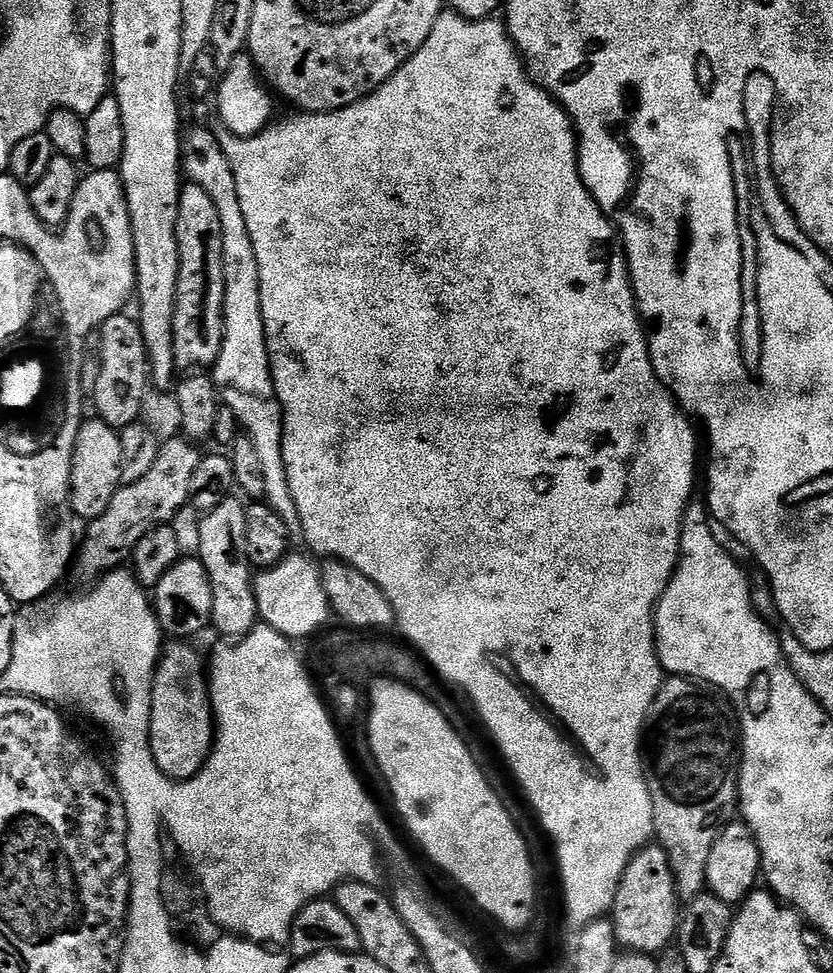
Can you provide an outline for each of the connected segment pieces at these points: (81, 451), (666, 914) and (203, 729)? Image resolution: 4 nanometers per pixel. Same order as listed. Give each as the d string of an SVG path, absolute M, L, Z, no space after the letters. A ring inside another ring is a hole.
M99 418L85 419L78 430L72 459L72 511L84 522L91 522L100 517L110 506L114 494L124 484L122 478L122 442L120 433L111 428L105 420Z
M645 846L626 866L610 913L621 949L659 954L677 939L682 919L682 901L676 891L670 858L659 846Z
M172 642L160 654L156 678L152 683L152 709L150 710L150 750L152 757L165 776L187 778L196 776L212 753L212 741L216 738L216 718L212 715L212 694L208 689L206 660L188 642Z

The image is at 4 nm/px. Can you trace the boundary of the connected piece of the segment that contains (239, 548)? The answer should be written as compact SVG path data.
M226 498L214 510L199 517L200 529L196 540L200 543L198 559L210 578L210 590L214 594L212 624L224 638L243 638L257 627L260 611L256 601L254 569L246 554L246 504L243 500Z

